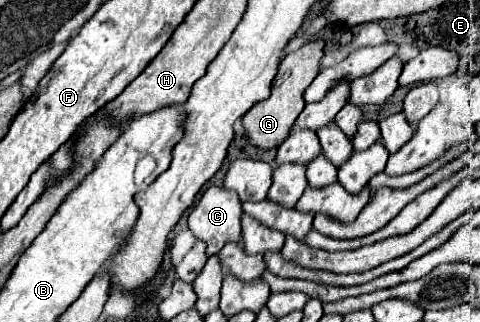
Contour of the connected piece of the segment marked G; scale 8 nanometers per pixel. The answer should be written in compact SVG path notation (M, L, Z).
M310 41L306 45L302 45L298 51L290 53L278 67L278 73L272 81L272 95L266 101L260 101L258 105L254 105L244 117L242 117L242 125L246 129L246 137L250 141L250 145L258 147L258 149L274 149L278 147L288 135L290 129L296 121L296 117L302 113L304 109L304 99L302 93L304 89L312 83L312 79L318 75L320 67L320 59L322 59L322 49L324 49L324 41Z

